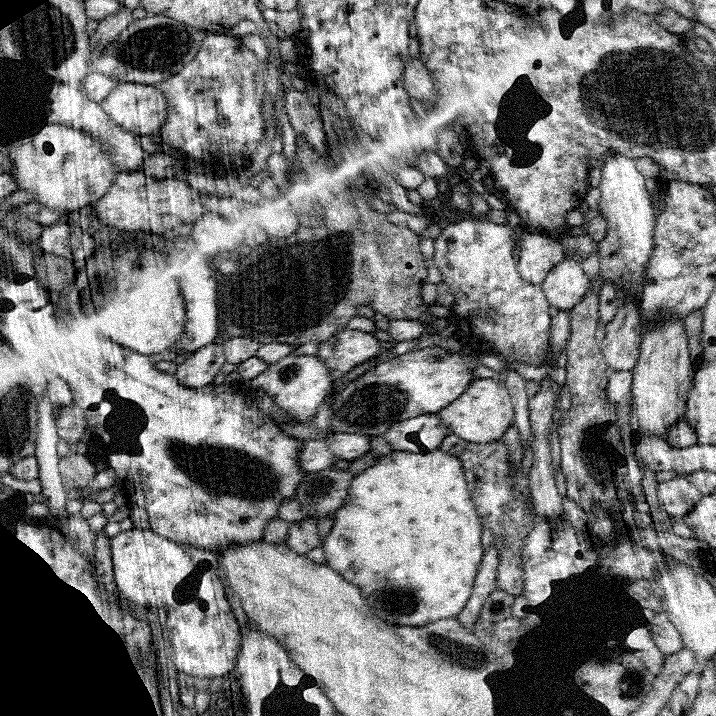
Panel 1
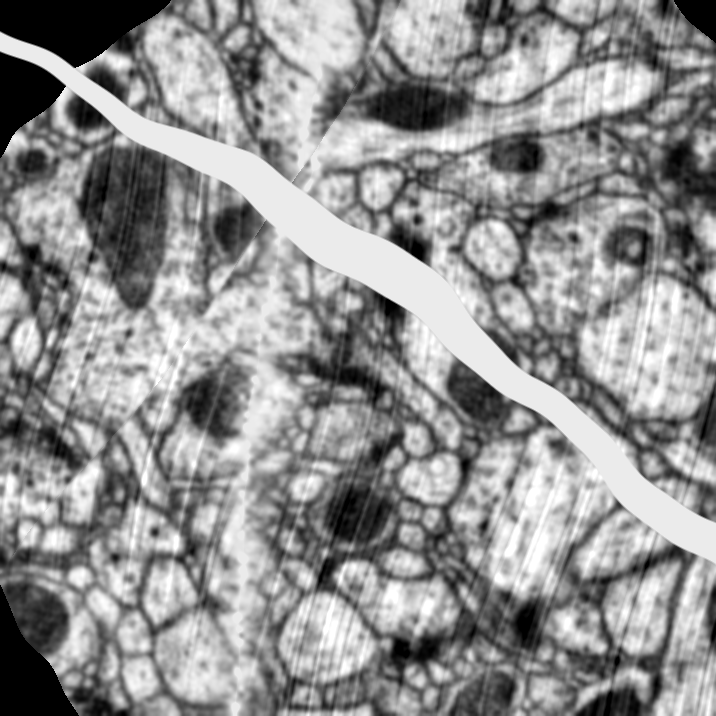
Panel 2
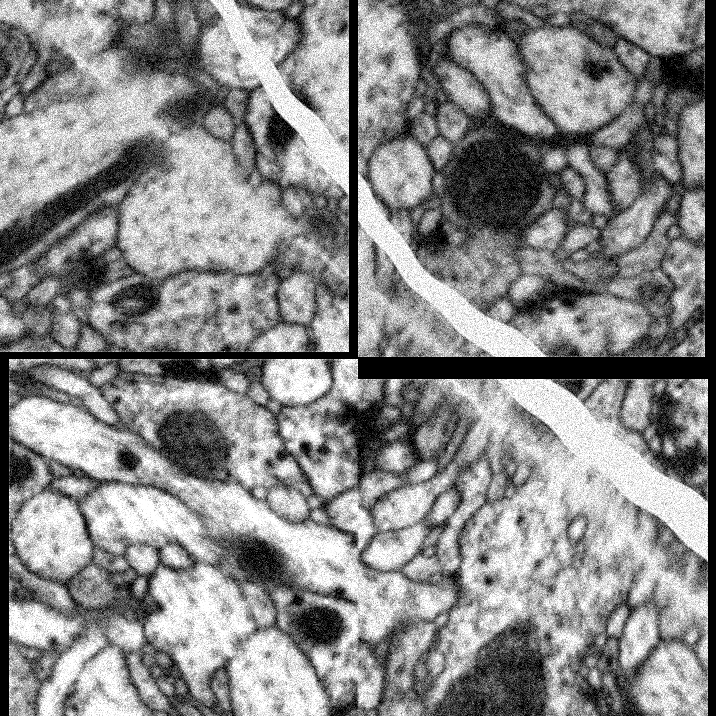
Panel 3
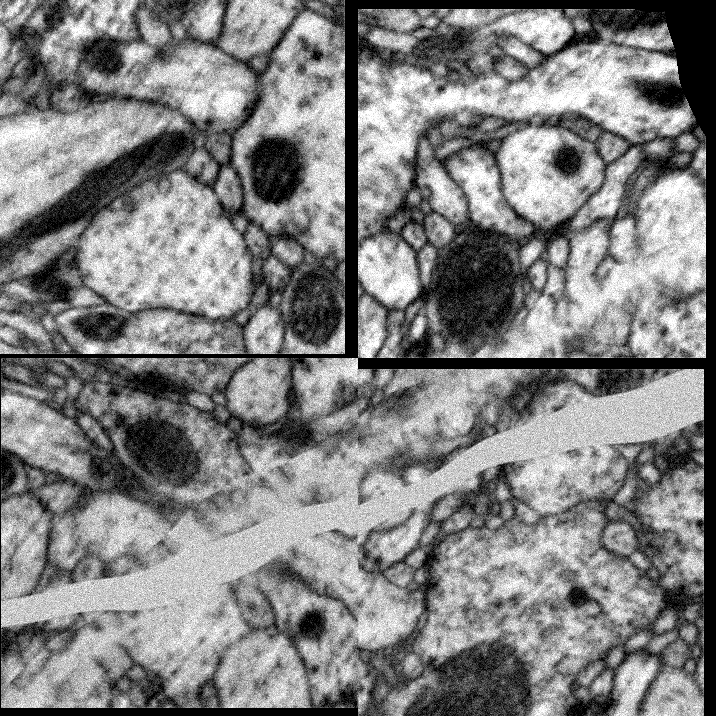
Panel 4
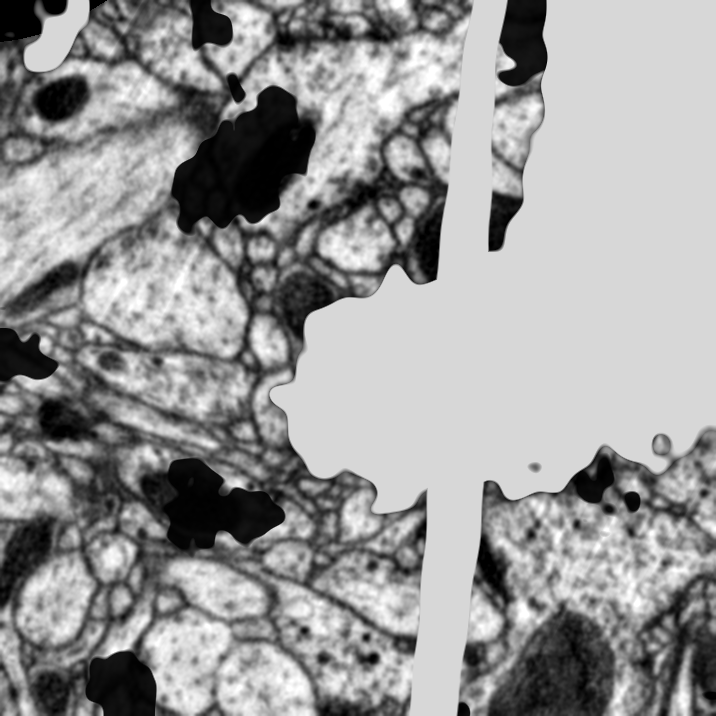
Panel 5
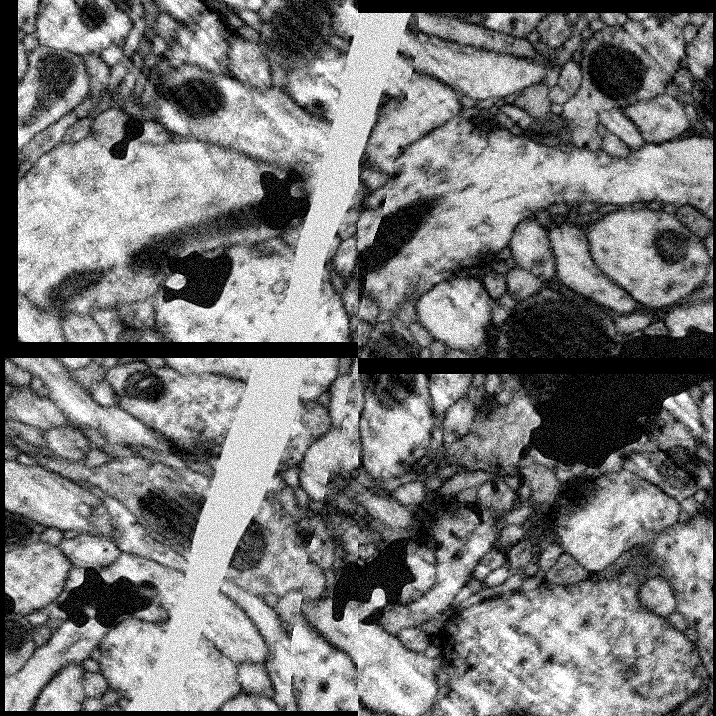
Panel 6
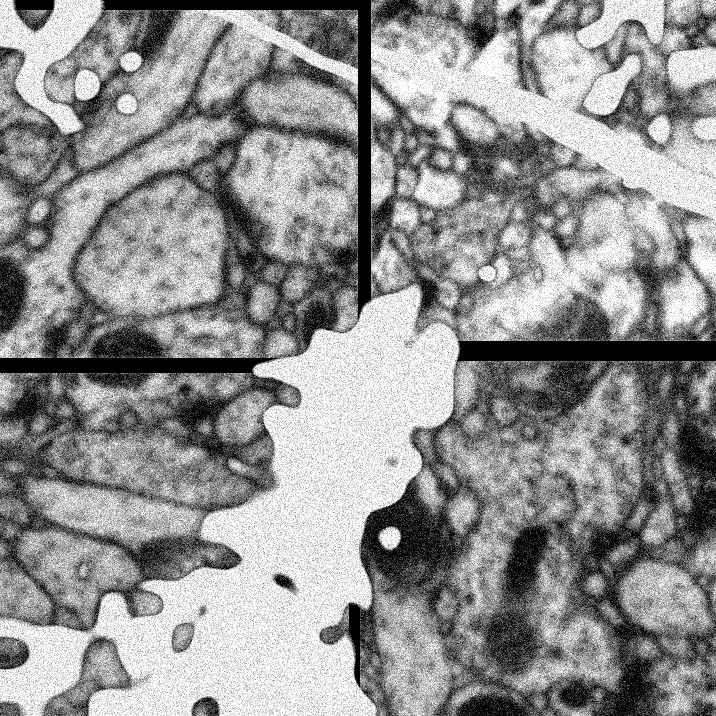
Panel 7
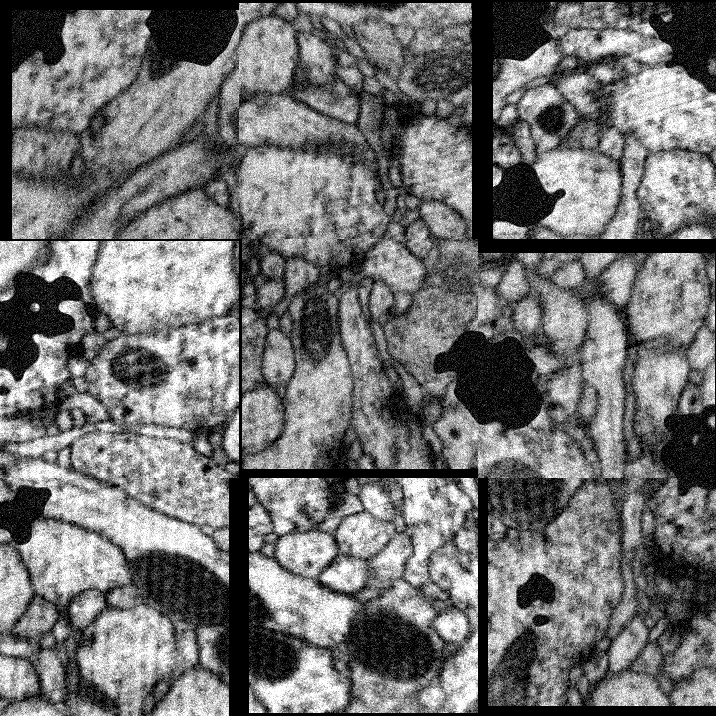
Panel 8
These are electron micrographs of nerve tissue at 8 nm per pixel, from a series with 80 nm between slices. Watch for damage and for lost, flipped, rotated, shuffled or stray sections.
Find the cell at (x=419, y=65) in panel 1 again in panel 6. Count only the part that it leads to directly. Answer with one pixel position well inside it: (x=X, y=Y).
(x=657, y=595)

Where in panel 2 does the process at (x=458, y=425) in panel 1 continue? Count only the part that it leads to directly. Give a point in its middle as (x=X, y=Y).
(x=490, y=250)

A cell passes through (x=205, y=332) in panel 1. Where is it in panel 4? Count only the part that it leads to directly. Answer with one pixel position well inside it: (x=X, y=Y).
(x=475, y=168)

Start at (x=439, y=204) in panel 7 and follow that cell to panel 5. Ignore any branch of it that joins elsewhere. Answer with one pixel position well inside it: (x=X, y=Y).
(x=363, y=243)

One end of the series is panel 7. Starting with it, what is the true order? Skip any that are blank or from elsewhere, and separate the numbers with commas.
7, 8, 2, 3, 4, 6, 5, 1

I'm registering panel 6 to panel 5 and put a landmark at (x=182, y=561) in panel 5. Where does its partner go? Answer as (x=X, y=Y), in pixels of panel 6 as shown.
(x=168, y=574)

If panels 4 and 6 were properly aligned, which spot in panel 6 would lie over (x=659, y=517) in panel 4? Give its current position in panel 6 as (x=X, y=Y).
(x=707, y=567)

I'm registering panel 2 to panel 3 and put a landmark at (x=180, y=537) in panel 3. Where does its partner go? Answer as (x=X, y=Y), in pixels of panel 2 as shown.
(x=480, y=82)

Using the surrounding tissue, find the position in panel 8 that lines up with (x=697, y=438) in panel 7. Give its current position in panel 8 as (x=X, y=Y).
(x=677, y=545)

